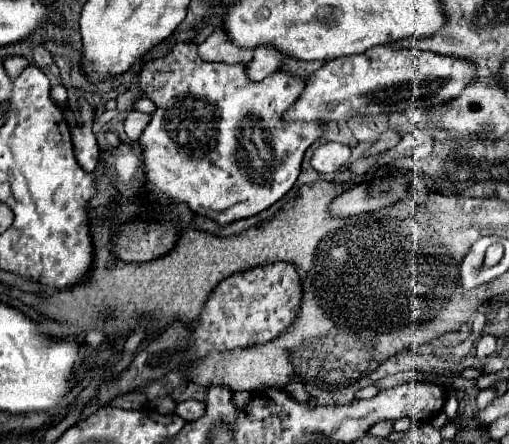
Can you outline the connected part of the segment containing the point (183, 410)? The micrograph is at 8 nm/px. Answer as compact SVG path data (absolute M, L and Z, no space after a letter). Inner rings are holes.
M189 399L189 401L179 403L177 409L175 409L175 413L177 413L179 417L183 417L185 421L193 421L193 419L197 419L199 415L203 415L203 411L205 411L203 403L201 403L201 401L195 401L195 399Z

